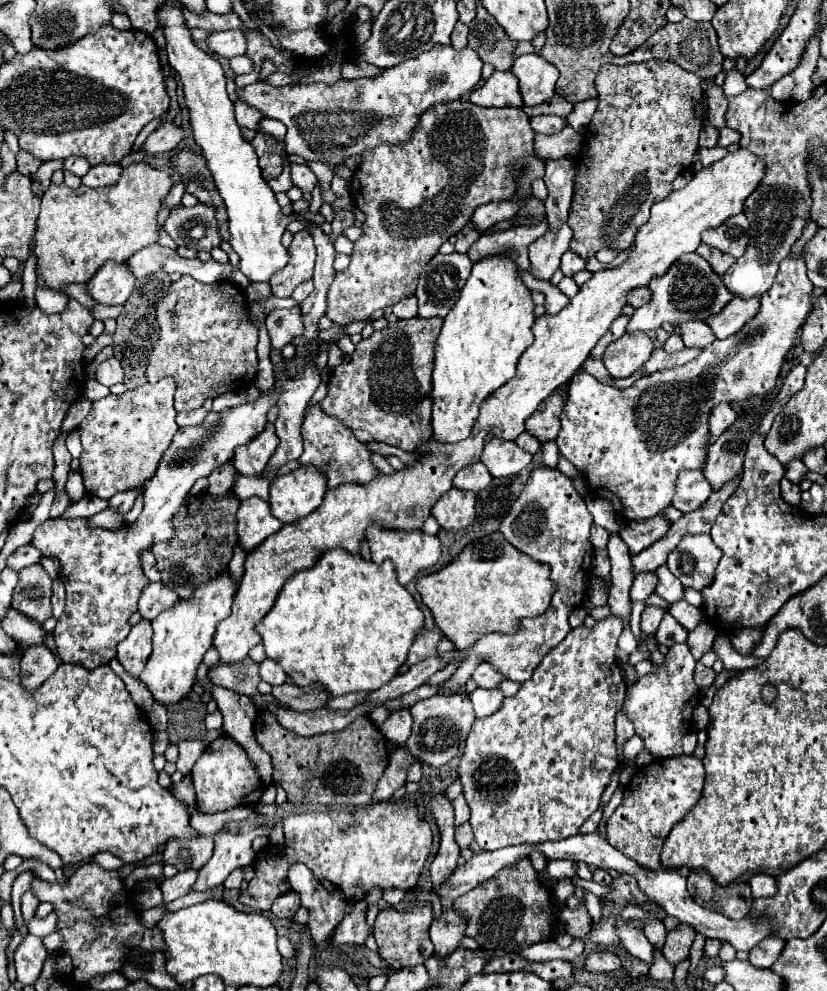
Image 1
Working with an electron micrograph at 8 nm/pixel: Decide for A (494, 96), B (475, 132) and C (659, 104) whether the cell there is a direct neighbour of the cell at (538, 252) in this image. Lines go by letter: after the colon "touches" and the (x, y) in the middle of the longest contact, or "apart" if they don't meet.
A: apart
B: apart
C: touches (571, 236)

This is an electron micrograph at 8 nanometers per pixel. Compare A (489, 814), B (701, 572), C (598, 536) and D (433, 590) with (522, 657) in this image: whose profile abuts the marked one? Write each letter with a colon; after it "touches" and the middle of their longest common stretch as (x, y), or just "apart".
A: touches (546, 654)
B: apart
C: touches (589, 537)
D: touches (526, 617)

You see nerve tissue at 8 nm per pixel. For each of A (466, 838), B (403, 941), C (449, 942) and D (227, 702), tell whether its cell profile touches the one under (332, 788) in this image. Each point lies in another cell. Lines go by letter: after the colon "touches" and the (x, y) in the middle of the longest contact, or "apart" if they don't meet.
A: apart
B: apart
C: apart
D: touches (261, 746)

